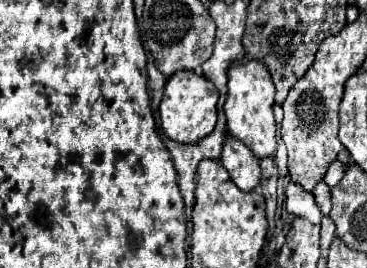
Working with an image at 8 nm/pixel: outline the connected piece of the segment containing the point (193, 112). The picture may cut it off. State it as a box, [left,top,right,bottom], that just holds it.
[160,71,218,143]

